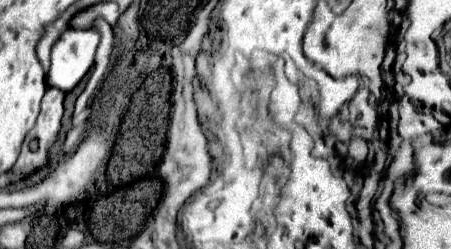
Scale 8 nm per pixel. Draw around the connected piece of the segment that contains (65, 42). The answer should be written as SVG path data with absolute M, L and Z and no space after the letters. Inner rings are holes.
M65 30L53 46L47 84L71 92L93 66L97 44L97 30Z

